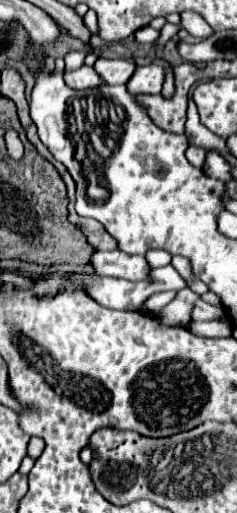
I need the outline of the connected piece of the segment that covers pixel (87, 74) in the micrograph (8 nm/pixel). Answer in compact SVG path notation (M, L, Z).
M82 66L82 68L74 70L74 72L66 72L64 80L74 90L88 90L92 86L102 86L104 84L102 78L90 66Z

